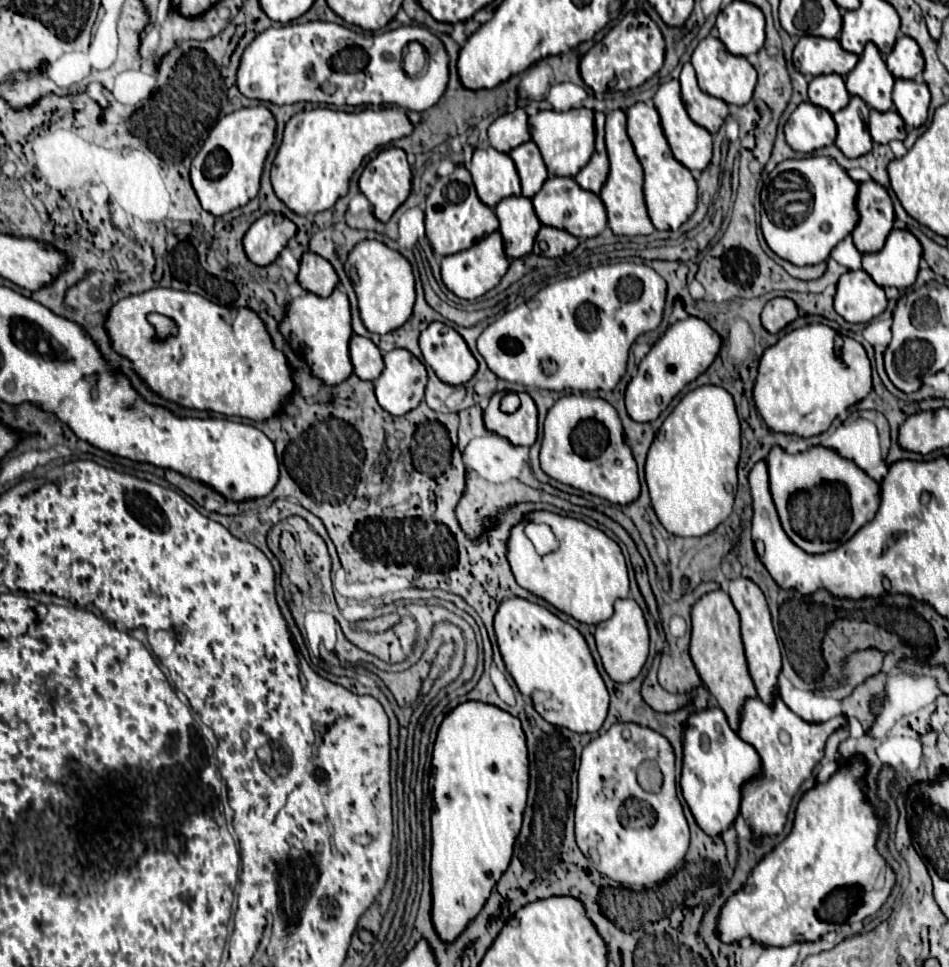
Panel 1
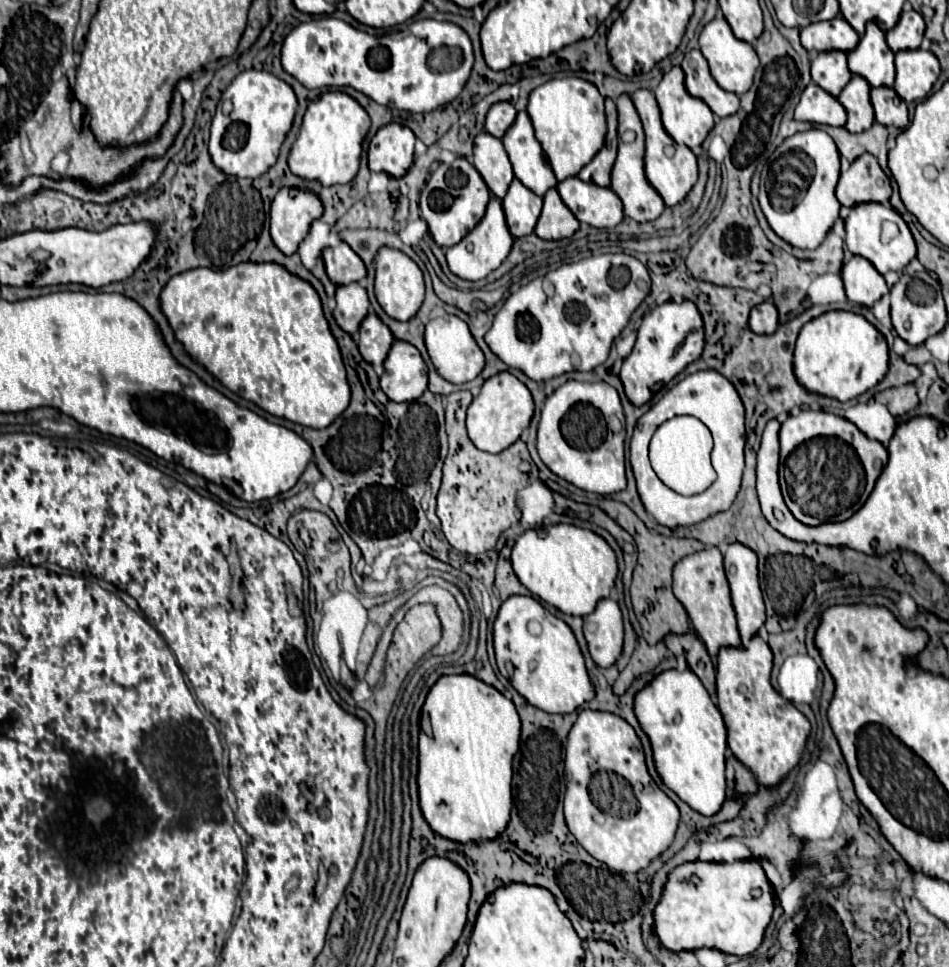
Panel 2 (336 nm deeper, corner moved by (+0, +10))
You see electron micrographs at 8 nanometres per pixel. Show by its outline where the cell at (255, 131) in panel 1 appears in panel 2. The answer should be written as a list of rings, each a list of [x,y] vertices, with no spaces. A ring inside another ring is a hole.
[[[263,70],[241,72],[223,92],[213,116],[209,140],[213,164],[221,172],[239,178],[259,178],[265,174],[277,162],[281,144],[291,130],[295,108],[297,98],[289,84]]]

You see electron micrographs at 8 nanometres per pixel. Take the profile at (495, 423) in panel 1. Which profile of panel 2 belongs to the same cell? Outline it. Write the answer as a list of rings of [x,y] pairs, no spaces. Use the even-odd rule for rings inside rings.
[[[501,372],[489,378],[483,384],[481,394],[473,398],[467,410],[467,432],[479,450],[497,454],[519,440],[521,432],[529,428],[531,416],[533,416],[533,398],[527,386],[519,382],[513,374]]]

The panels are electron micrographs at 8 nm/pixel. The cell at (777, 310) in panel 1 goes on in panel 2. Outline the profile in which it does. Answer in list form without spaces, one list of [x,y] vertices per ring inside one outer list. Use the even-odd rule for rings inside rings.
[[[763,302],[751,310],[749,326],[755,334],[773,334],[779,326],[779,312],[773,302]]]

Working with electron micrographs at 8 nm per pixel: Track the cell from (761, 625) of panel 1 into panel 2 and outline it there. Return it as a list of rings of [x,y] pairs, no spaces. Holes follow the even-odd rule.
[[[729,544],[727,552],[725,552],[725,572],[727,572],[727,580],[731,586],[731,598],[733,598],[733,608],[737,614],[737,626],[739,626],[739,634],[743,640],[743,648],[747,648],[749,640],[753,636],[757,636],[757,632],[761,630],[761,626],[765,624],[765,602],[763,602],[763,592],[759,586],[759,572],[757,572],[757,556],[751,548],[743,546],[743,544]]]

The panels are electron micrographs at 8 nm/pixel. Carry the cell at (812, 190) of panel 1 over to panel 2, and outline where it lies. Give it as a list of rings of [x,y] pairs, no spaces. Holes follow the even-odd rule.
[[[807,130],[787,138],[771,156],[763,172],[759,204],[773,232],[795,248],[817,248],[839,218],[835,186],[839,180],[839,152],[823,130]]]

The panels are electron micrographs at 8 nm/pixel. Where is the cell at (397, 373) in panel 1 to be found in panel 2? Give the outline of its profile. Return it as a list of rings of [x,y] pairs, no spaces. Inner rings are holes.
[[[393,342],[389,356],[385,360],[385,374],[381,376],[381,390],[393,400],[393,402],[409,402],[417,400],[427,390],[427,366],[409,342]]]

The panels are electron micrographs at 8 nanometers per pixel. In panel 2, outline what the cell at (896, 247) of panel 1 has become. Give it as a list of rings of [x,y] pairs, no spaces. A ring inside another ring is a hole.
[[[867,202],[867,204],[859,204],[859,206],[853,206],[851,208],[851,214],[849,218],[845,220],[845,230],[847,230],[847,236],[845,236],[845,246],[851,254],[857,254],[857,256],[863,256],[867,258],[879,274],[887,274],[889,270],[895,270],[895,272],[903,272],[905,266],[917,256],[917,248],[915,248],[915,240],[911,236],[911,230],[909,226],[905,224],[905,220],[901,218],[899,212],[895,212],[893,208],[887,208],[883,204],[875,204],[875,202]],[[883,220],[891,220],[897,224],[899,232],[893,240],[889,242],[881,242],[881,222]]]

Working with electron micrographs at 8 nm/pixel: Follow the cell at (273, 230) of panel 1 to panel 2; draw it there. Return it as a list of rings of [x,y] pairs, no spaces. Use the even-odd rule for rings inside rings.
[[[281,188],[271,202],[271,238],[275,246],[291,256],[297,252],[299,242],[307,236],[313,220],[321,218],[323,206],[319,198],[307,190]]]

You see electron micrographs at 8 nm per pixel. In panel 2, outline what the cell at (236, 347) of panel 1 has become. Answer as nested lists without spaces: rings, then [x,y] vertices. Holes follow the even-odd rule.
[[[243,262],[231,266],[227,272],[213,272],[207,268],[187,270],[173,276],[163,286],[159,298],[161,312],[185,352],[241,398],[257,404],[273,416],[309,428],[329,426],[347,408],[351,392],[339,346],[323,316],[321,300],[309,282],[289,274],[283,266]]]

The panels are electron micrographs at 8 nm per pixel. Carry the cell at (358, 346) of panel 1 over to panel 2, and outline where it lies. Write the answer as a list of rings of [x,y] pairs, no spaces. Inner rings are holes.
[[[369,312],[359,326],[359,352],[363,360],[369,362],[379,374],[383,372],[383,362],[387,358],[391,344],[393,338],[387,326],[383,326],[383,322],[373,312]]]

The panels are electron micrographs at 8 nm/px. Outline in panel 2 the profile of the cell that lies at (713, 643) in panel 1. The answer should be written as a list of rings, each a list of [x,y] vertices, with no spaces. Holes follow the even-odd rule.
[[[705,548],[677,562],[673,570],[673,594],[687,610],[695,632],[703,640],[707,652],[715,660],[721,648],[739,648],[741,638],[735,620],[735,608],[731,604],[731,592],[723,570],[723,554],[719,548]]]

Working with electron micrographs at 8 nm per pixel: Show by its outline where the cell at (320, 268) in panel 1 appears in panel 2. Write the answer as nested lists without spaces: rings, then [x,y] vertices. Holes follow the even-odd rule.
[[[345,242],[337,244],[335,248],[325,248],[323,262],[325,262],[327,276],[335,286],[359,282],[367,274],[361,258]]]

